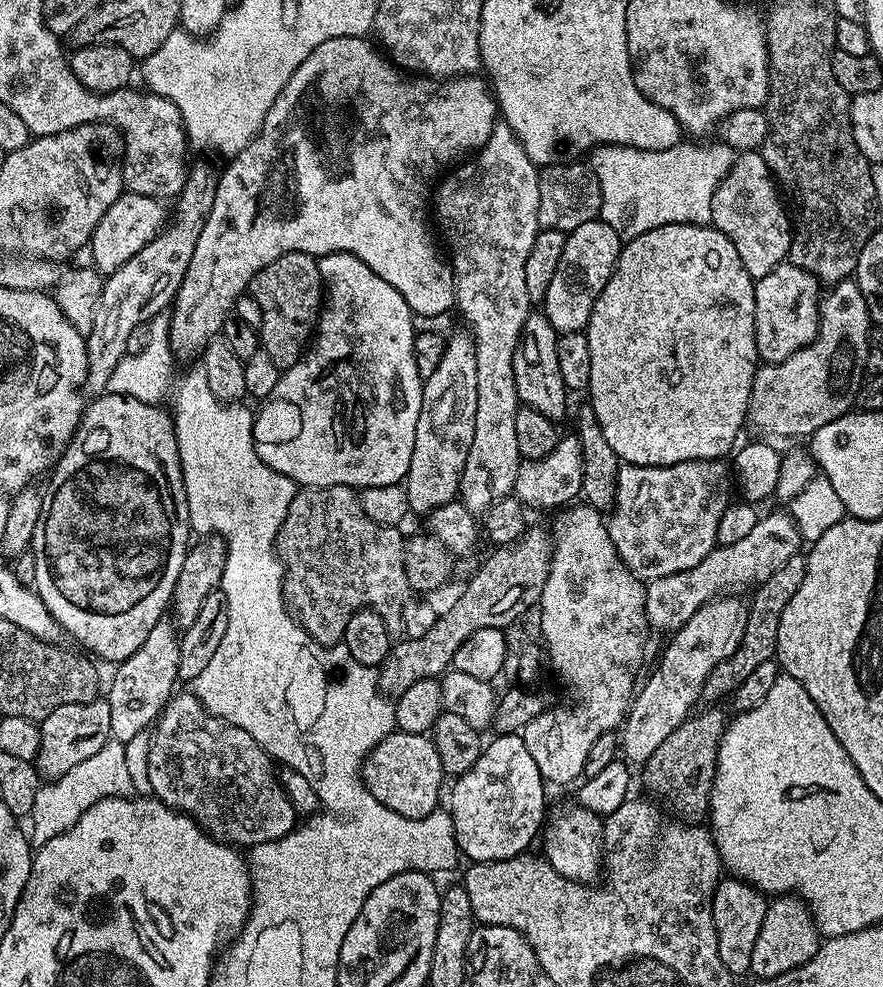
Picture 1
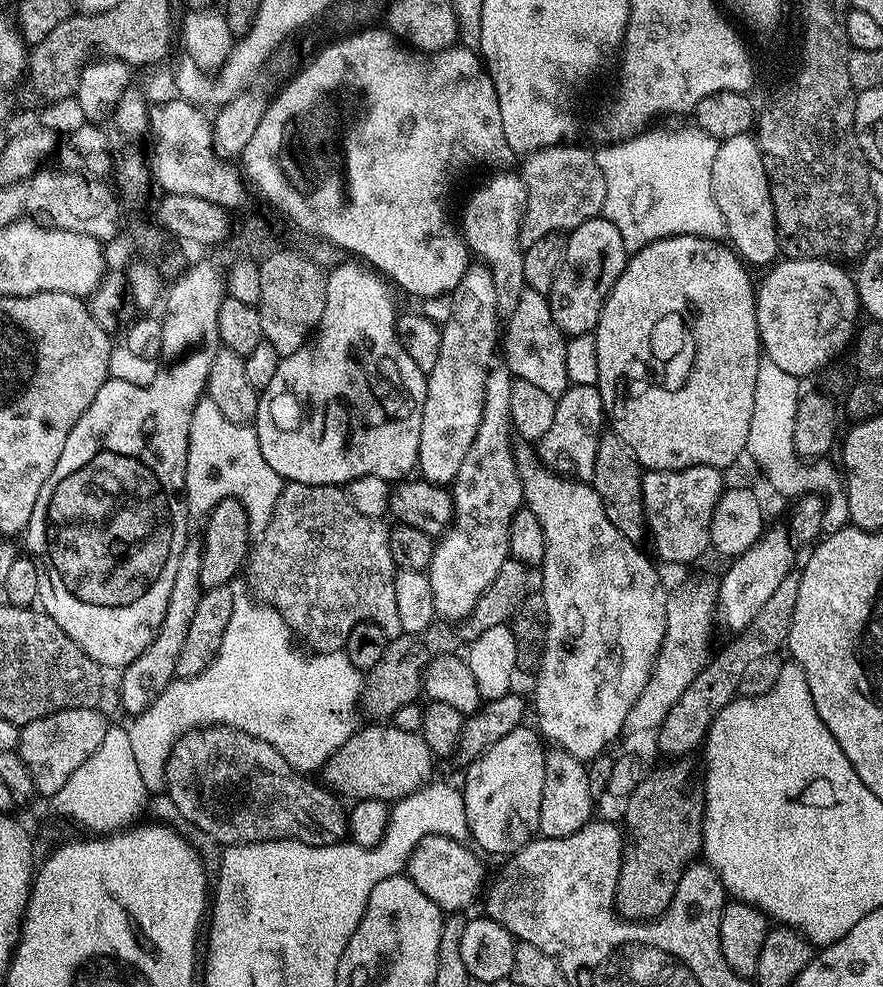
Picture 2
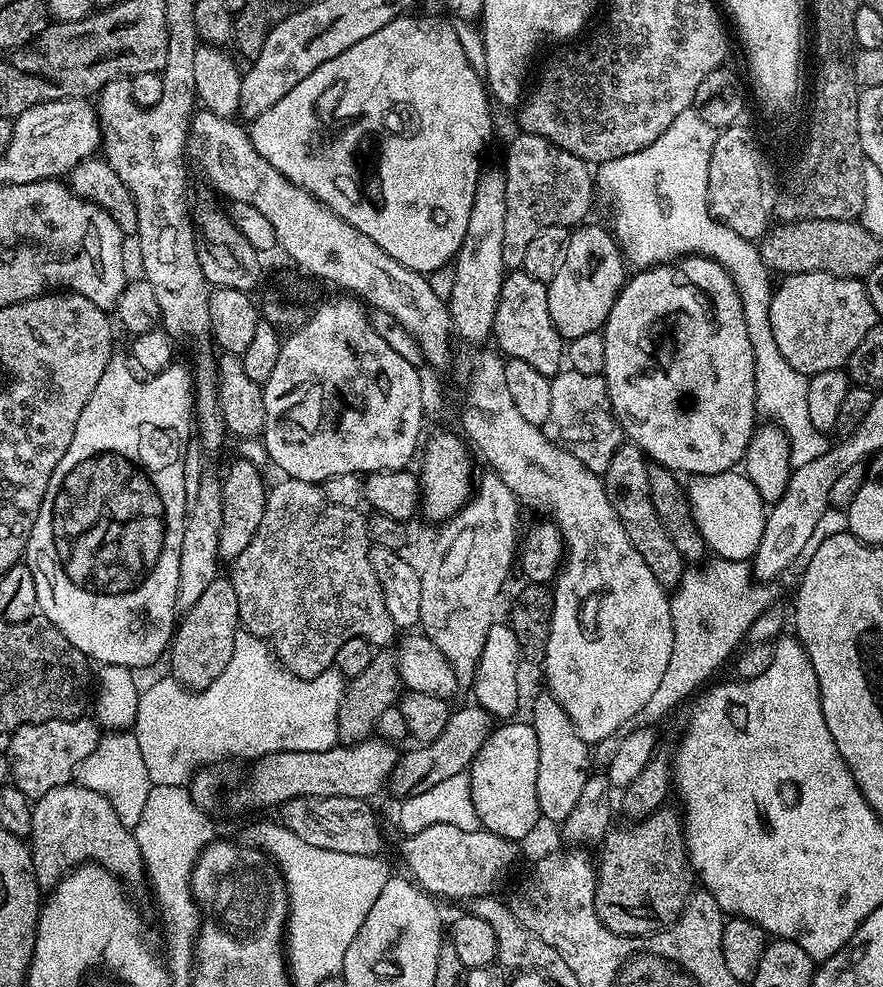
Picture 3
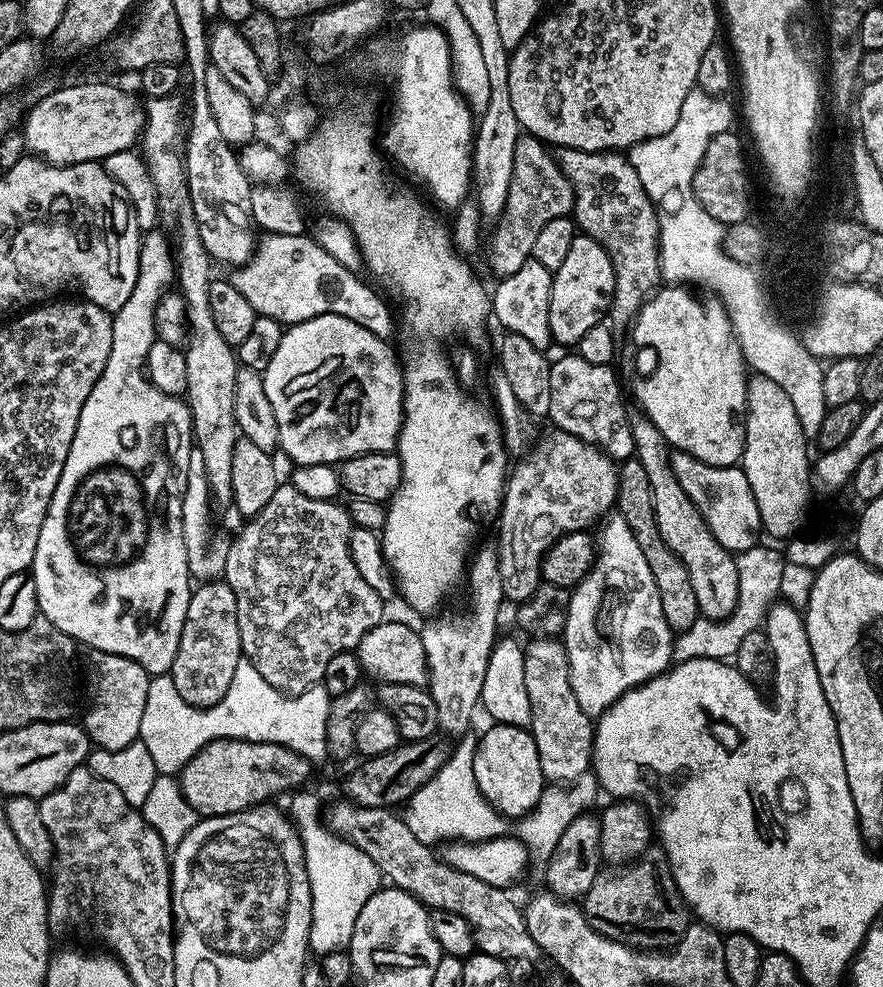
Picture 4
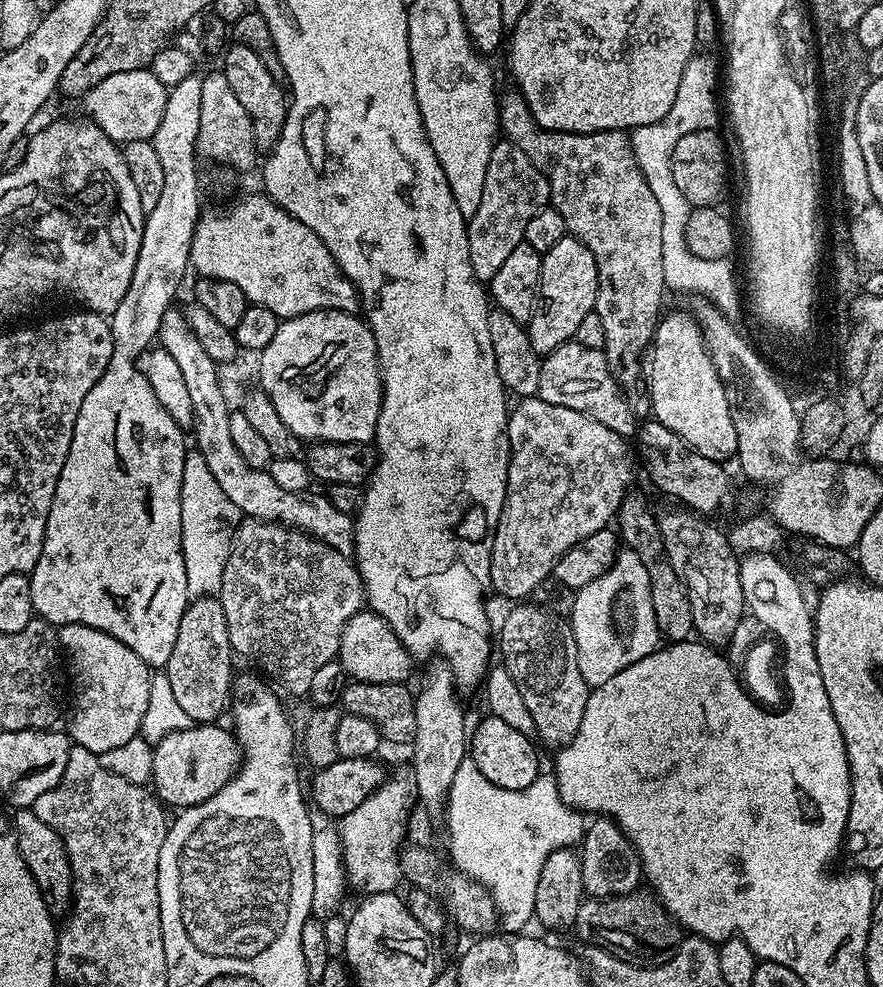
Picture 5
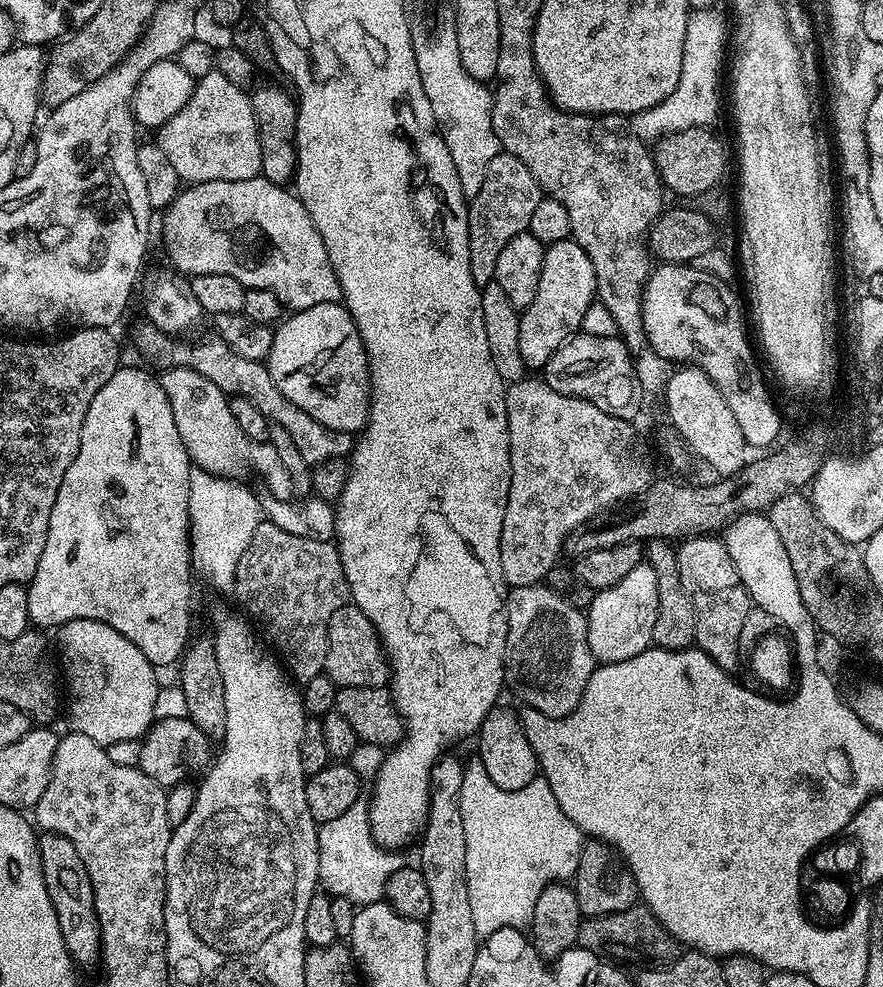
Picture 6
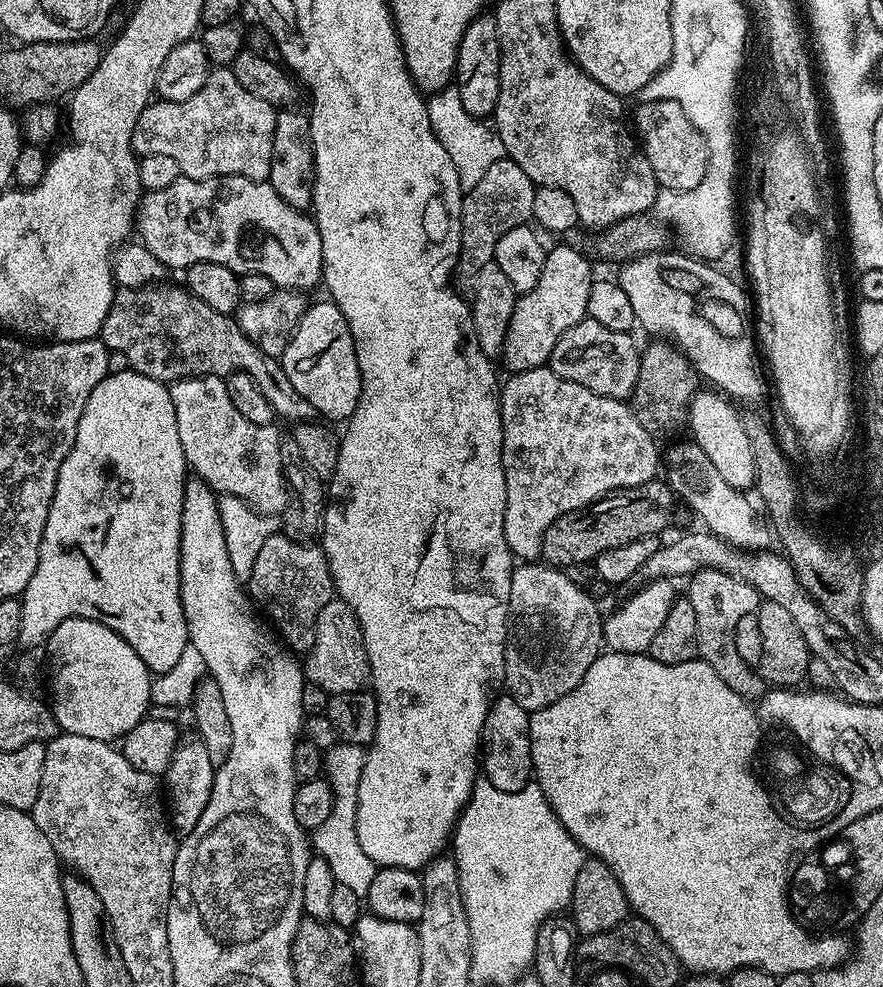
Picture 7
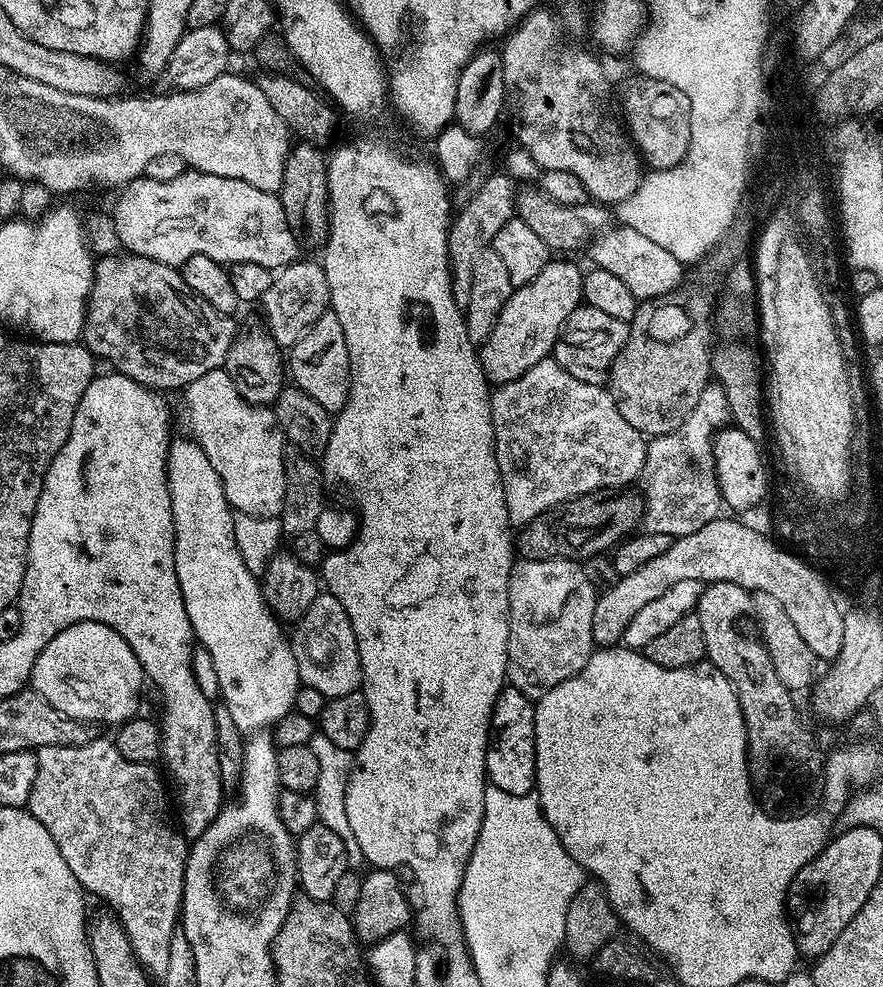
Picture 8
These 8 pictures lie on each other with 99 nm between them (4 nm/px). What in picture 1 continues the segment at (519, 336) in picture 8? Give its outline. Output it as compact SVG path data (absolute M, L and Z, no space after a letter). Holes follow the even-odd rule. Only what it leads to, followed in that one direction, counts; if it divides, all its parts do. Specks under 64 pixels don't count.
M599 218L582 222L582 226L567 233L567 238L562 259L558 261L558 270L554 270L554 279L546 289L542 305L544 317L548 319L550 326L554 326L557 334L587 329L594 302L598 302L598 294L602 294L606 282L610 282L615 273L622 247L622 237L616 233L614 226Z

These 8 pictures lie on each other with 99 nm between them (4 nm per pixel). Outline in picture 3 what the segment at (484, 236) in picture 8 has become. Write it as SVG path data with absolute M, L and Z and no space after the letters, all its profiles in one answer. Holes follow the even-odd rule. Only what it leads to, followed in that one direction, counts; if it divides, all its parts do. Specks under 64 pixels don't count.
M529 132L519 134L508 148L508 157L502 164L506 180L506 224L503 231L502 262L508 270L523 269L526 250L536 235L542 234L550 226L562 226L571 229L589 219L588 211L592 208L592 188L594 192L594 172L587 160L570 154L554 146L546 138Z

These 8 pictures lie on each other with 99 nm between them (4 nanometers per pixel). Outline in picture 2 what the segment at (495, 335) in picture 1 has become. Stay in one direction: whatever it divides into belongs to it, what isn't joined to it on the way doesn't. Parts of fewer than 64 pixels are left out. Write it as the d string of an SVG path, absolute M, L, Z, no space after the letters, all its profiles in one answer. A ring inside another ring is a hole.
M496 170L468 196L464 213L458 216L458 227L469 253L482 262L493 278L494 294L501 313L514 310L520 293L524 291L524 248L520 243L520 222L524 218L525 190L519 175L512 170ZM493 367L485 378L485 400L482 406L481 424L470 444L462 466L451 482L452 493L452 526L444 531L443 536L435 541L432 550L432 561L426 570L433 594L435 615L444 622L465 620L474 610L478 598L490 586L498 570L510 559L508 555L508 531L514 514L524 504L524 491L520 475L516 469L514 451L514 431L510 419L510 390L514 379L507 367Z

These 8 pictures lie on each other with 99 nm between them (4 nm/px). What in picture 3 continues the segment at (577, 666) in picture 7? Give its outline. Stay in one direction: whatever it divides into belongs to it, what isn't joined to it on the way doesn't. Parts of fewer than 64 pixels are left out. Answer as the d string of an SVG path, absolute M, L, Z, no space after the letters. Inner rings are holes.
M551 694L543 695L533 702L530 717L538 738L538 806L545 821L563 822L574 806L578 806L582 786L588 781L590 746L580 737L559 702Z

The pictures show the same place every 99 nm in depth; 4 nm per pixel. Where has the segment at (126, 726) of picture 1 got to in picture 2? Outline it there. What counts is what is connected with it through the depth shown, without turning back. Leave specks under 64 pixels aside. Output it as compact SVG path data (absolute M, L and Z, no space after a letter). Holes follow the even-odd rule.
M190 538L184 544L182 558L178 558L178 571L174 573L174 586L170 586L170 602L166 602L166 614L162 614L162 622L158 630L152 635L150 646L134 658L127 668L119 673L120 676L120 704L129 712L129 717L135 718L140 712L166 690L166 686L171 684L176 676L178 666L178 653L182 651L182 646L186 643L186 633L190 631L190 622L194 618L194 610L198 610L200 593L199 570L202 565L202 554L204 546L199 539Z

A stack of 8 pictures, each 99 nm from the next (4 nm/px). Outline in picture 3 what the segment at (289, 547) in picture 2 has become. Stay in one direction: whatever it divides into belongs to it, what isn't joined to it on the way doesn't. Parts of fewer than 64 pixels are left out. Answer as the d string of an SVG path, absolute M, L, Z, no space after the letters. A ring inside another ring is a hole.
M280 478L276 485L271 485L267 493L268 501L265 506L265 513L262 522L258 525L258 530L254 533L249 546L242 554L238 554L235 560L231 561L230 579L234 586L234 594L238 594L238 614L243 631L254 634L259 640L267 642L277 661L295 676L300 676L304 680L314 678L322 674L327 668L333 667L336 662L336 655L349 638L366 638L374 646L388 646L392 639L395 641L398 636L398 629L394 624L394 619L390 618L390 613L386 610L385 599L383 598L382 586L379 585L378 578L375 577L375 568L371 565L370 537L368 535L368 521L355 508L347 508L338 502L332 502L326 498L323 487L320 484L311 484L301 480L291 478Z

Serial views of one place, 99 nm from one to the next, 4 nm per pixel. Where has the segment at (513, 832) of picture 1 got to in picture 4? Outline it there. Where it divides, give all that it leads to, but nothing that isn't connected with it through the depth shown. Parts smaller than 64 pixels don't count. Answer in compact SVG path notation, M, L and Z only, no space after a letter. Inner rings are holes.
M493 723L477 739L476 753L474 754L474 778L478 782L478 790L486 799L499 810L505 818L523 818L536 807L546 787L546 781L542 774L542 762L538 762L538 746L534 742L531 731L527 728L519 728L513 724Z

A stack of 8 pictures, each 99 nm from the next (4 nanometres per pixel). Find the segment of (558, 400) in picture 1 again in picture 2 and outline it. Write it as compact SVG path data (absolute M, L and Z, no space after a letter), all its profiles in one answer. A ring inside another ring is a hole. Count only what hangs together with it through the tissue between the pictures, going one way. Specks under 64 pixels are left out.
M525 287L520 293L514 310L507 313L506 320L508 325L504 324L502 328L502 350L504 346L504 360L509 372L518 380L531 382L534 386L538 386L538 390L542 390L545 394L550 394L554 398L559 398L568 387L568 375L566 374L566 346L568 341L562 330L558 330L558 326L554 322L554 318L550 314L550 306L548 305L547 295L530 287Z

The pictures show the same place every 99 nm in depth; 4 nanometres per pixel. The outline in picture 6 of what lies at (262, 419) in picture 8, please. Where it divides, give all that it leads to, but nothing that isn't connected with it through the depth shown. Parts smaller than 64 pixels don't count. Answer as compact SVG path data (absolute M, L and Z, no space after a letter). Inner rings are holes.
M166 368L158 376L162 390L168 395L170 410L174 414L174 426L178 426L178 438L188 451L188 459L193 465L212 472L216 476L244 478L247 472L253 472L267 491L279 499L289 500L293 497L290 474L286 474L286 466L282 466L282 458L278 458L278 450L274 450L271 442L251 440L242 432L242 426L234 422L234 414L228 405L229 397L210 378L198 374L189 368Z

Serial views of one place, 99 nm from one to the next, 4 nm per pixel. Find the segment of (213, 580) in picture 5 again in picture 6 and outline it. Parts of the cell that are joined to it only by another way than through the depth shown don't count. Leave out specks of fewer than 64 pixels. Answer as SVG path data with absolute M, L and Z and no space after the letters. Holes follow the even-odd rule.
M197 466L190 474L188 516L192 567L204 579L212 579L220 590L233 589L238 562L249 549L254 532L264 520L261 499L241 484L237 479L216 476Z

